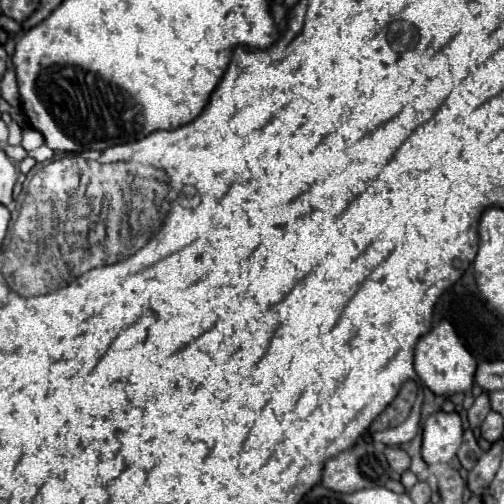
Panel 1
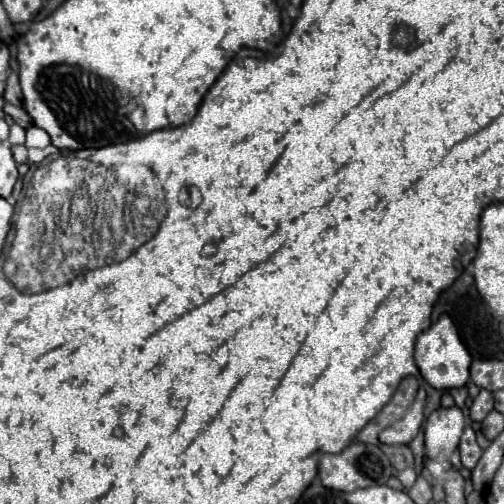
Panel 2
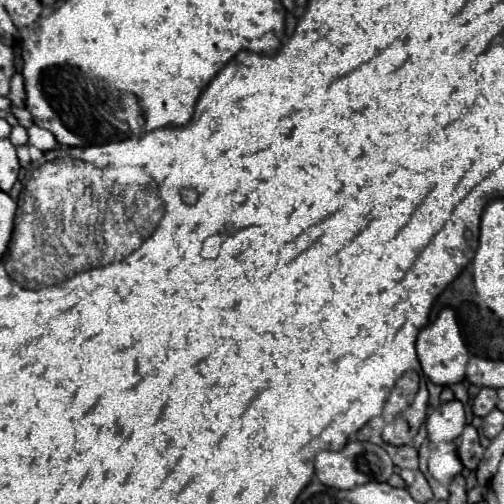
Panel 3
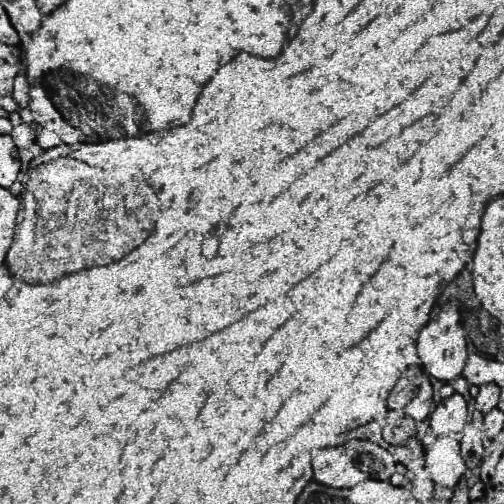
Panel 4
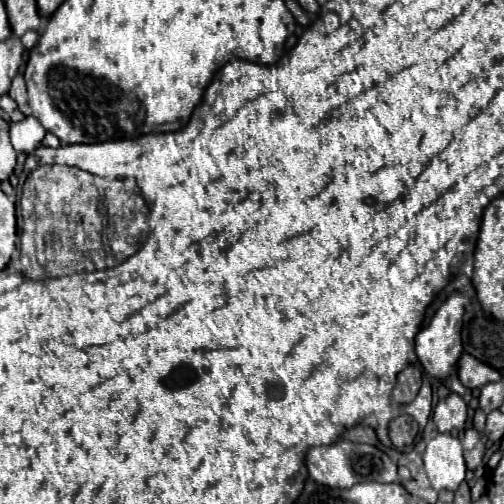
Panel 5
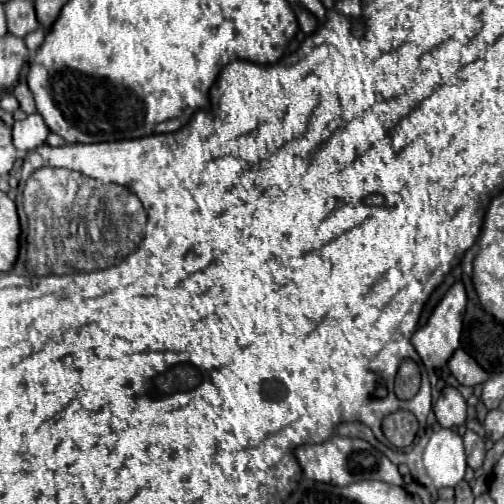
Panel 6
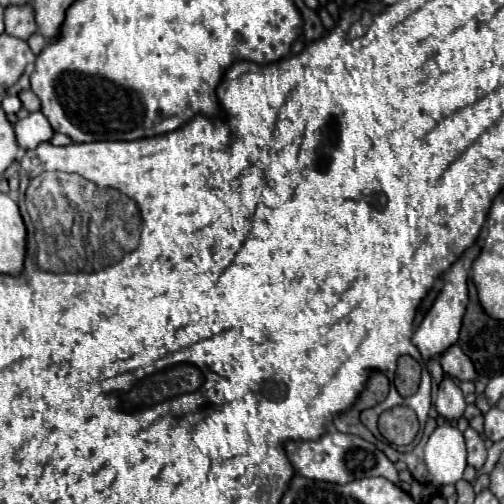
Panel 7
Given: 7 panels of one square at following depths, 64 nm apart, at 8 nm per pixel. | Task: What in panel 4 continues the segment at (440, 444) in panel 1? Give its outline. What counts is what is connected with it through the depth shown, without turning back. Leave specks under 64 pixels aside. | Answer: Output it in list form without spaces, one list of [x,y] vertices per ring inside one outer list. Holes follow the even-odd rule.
[[[452,394],[446,402],[438,404],[430,416],[430,426],[434,434],[442,434],[442,436],[460,434],[466,426],[466,412],[468,412],[468,404],[464,396]]]

